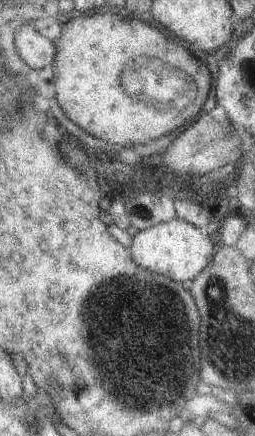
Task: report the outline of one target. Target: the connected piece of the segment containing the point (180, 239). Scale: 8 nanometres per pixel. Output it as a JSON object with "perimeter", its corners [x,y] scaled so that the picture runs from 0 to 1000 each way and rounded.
{"perimeter":[[[710,500],[549,525],[506,555],[514,596],[549,615],[655,633],[710,654],[737,654],[765,633],[820,610],[843,576],[839,544],[824,544],[808,523],[788,525]]]}

